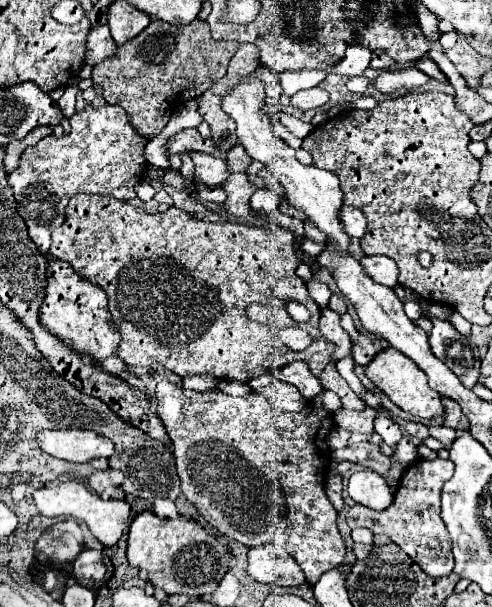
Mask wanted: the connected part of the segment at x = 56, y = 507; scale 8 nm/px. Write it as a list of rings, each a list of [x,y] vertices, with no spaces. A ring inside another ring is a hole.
[[[76,480],[36,490],[34,492],[34,502],[36,502],[36,506],[38,506],[42,516],[48,516],[48,518],[72,518],[76,522],[84,522],[90,528],[90,532],[96,536],[96,540],[100,540],[104,546],[114,546],[120,540],[120,536],[124,532],[124,526],[126,526],[126,522],[130,518],[128,502],[124,502],[124,500],[108,500],[108,502],[104,502],[98,494],[86,490]]]

